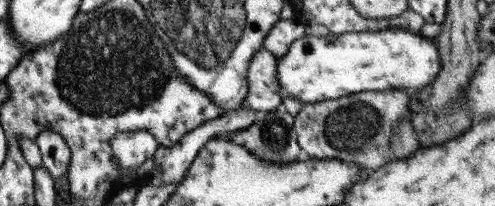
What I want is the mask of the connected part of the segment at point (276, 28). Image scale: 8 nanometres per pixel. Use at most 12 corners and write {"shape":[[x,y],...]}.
{"shape":[[280,19],[264,37],[262,47],[277,59],[295,40],[306,26]]}

